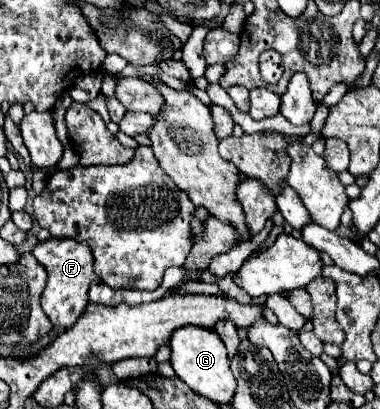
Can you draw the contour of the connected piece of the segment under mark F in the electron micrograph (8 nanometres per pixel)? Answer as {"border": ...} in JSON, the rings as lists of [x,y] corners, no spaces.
{"border":[[[49,238],[33,248],[33,256],[49,272],[47,286],[43,290],[43,296],[41,296],[41,308],[45,310],[45,314],[49,316],[53,326],[67,330],[77,322],[77,318],[85,310],[89,286],[101,282],[93,272],[93,252],[91,252],[89,244],[83,244],[83,242],[77,242],[71,238],[69,240]]]}

